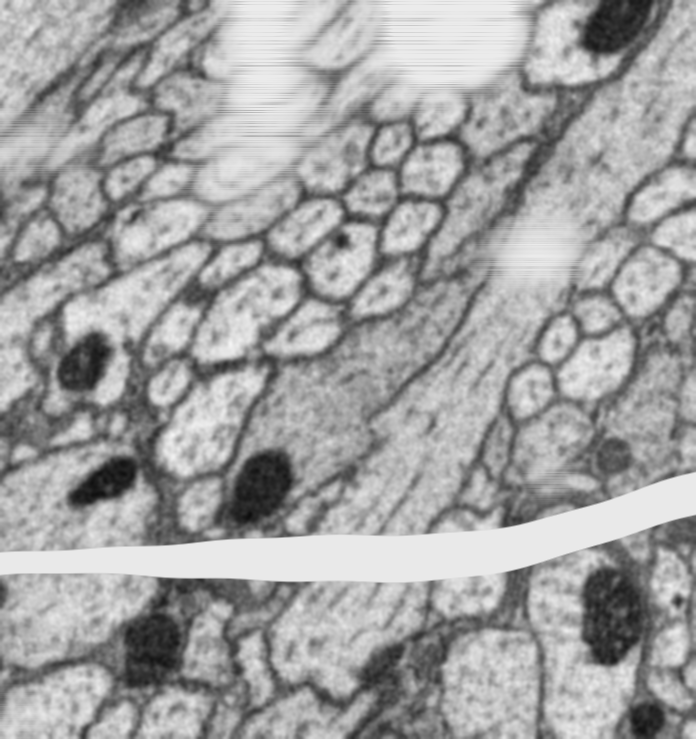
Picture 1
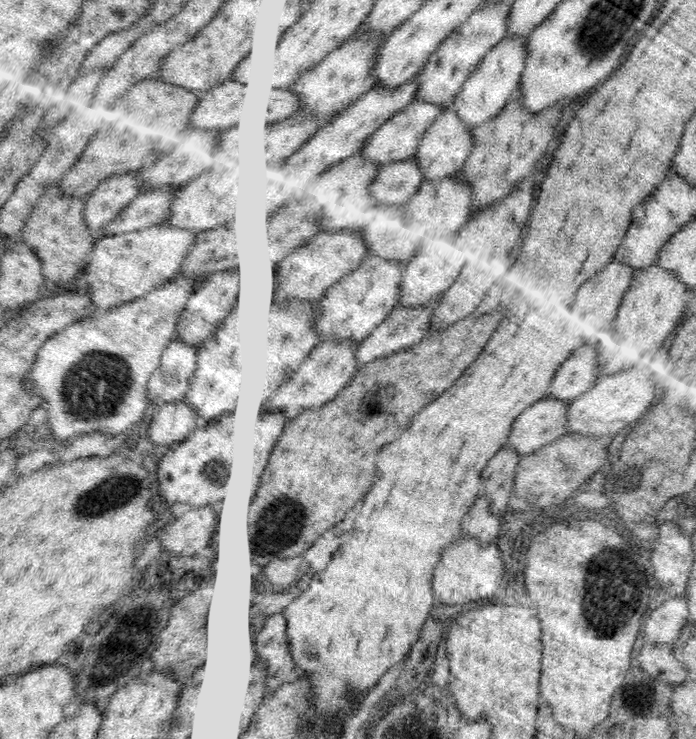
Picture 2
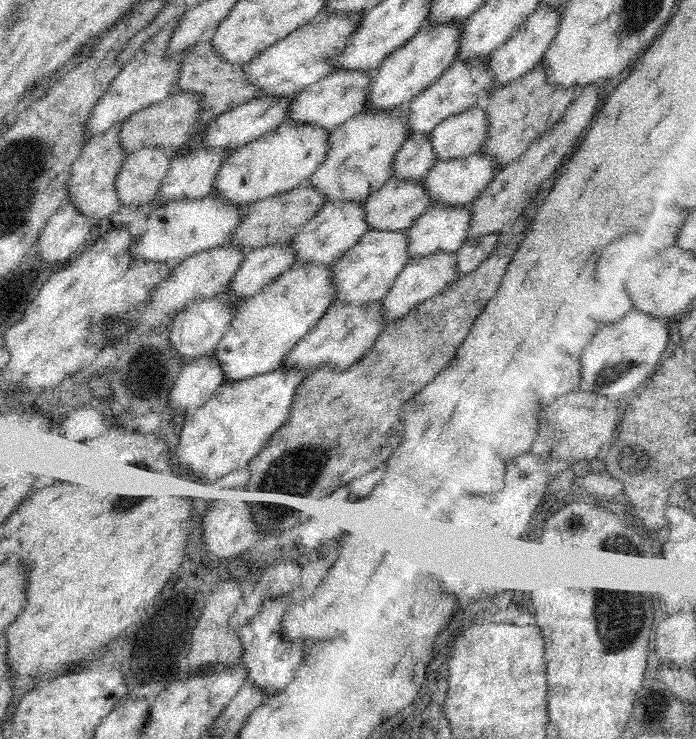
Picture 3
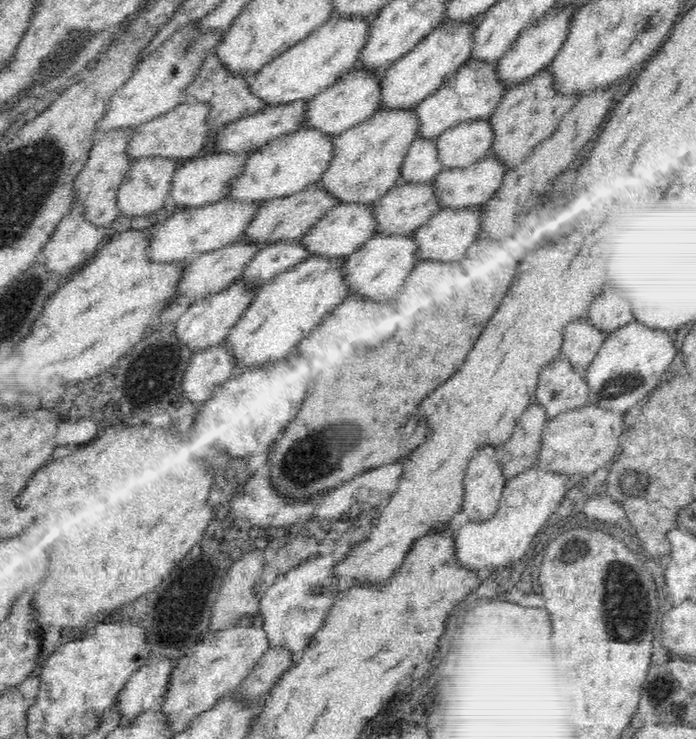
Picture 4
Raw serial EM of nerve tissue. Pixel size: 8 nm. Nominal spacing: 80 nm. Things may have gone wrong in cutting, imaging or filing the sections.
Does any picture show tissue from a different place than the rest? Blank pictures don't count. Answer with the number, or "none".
none

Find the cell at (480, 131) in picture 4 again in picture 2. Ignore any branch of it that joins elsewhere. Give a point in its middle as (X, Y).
(444, 147)

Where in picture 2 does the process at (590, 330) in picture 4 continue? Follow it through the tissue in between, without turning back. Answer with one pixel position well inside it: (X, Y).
(577, 374)

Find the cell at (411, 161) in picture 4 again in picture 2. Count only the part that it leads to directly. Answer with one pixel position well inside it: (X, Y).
(395, 184)

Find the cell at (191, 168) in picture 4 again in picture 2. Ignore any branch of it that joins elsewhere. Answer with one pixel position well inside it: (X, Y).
(146, 210)

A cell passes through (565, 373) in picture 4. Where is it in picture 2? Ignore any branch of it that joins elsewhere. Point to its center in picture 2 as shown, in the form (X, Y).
(543, 423)

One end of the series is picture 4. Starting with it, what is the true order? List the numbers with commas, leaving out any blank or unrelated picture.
4, 3, 1, 2

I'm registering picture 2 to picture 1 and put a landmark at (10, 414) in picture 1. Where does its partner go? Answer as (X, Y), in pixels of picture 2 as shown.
(30, 422)

